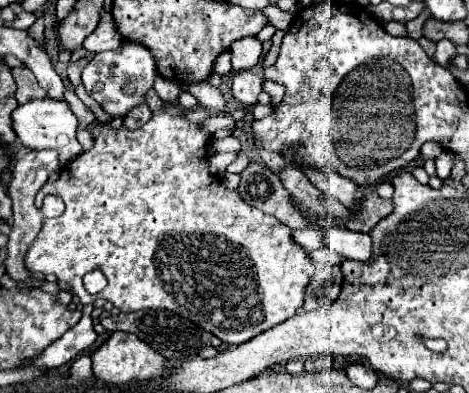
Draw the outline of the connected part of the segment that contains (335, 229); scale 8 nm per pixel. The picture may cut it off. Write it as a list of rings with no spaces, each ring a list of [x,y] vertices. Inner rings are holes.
[[[332,226],[326,234],[326,246],[344,256],[346,260],[366,262],[372,258],[372,238],[370,234],[352,232],[344,226]]]

